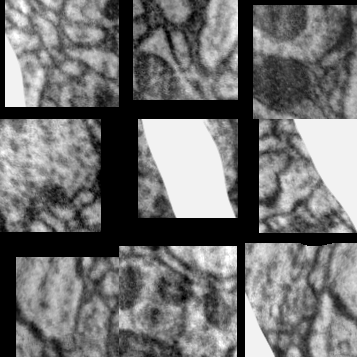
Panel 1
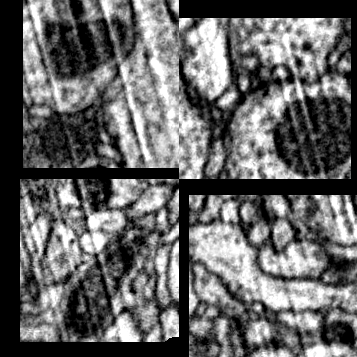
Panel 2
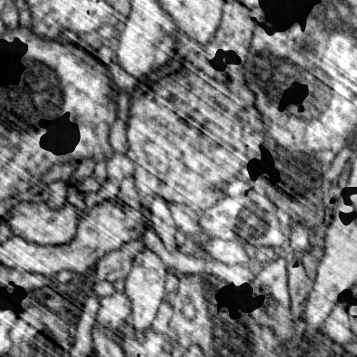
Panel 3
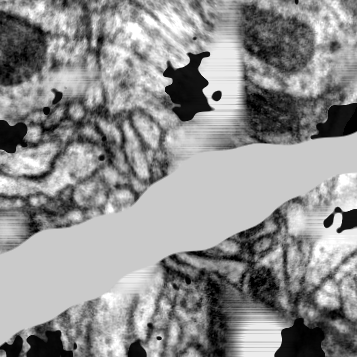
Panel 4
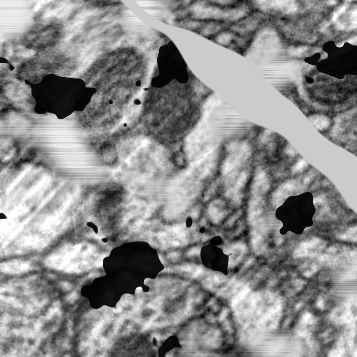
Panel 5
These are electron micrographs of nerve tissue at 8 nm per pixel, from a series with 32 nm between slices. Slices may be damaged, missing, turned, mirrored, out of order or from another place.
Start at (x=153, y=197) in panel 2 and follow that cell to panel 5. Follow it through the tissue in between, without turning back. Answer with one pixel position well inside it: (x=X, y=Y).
(x=216, y=211)

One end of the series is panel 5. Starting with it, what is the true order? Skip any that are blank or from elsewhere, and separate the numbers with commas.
5, 1, 4, 3, 2

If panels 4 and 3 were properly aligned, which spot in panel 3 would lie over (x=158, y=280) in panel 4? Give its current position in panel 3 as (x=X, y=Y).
(x=159, y=289)

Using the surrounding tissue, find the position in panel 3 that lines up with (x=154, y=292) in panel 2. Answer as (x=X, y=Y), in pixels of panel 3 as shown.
(x=171, y=314)

